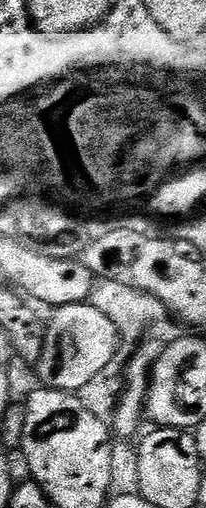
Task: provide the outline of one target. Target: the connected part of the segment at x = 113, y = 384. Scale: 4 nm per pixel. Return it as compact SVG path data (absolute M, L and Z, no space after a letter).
M97 279L93 283L90 303L98 308L100 312L104 312L115 324L119 345L115 356L112 356L111 363L98 376L88 380L88 383L84 384L84 387L78 390L76 395L93 407L98 408L100 407L98 405L102 403L110 408L117 403L124 389L119 379L123 377L127 366L133 361L137 353L135 351L136 346L148 332L154 328L166 325L168 320L170 321L170 313L165 304L150 293L128 288L127 285L120 284L119 281L108 281L106 279Z

